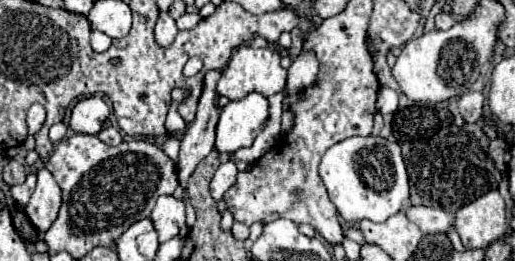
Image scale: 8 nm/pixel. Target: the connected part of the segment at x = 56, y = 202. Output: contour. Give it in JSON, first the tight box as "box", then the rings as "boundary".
{"box":[25,169,61,233],"boundary":[[[47,169],[37,171],[37,187],[31,195],[31,201],[25,207],[27,217],[37,227],[39,233],[45,233],[51,223],[57,219],[61,207],[61,189],[53,175]]]}

